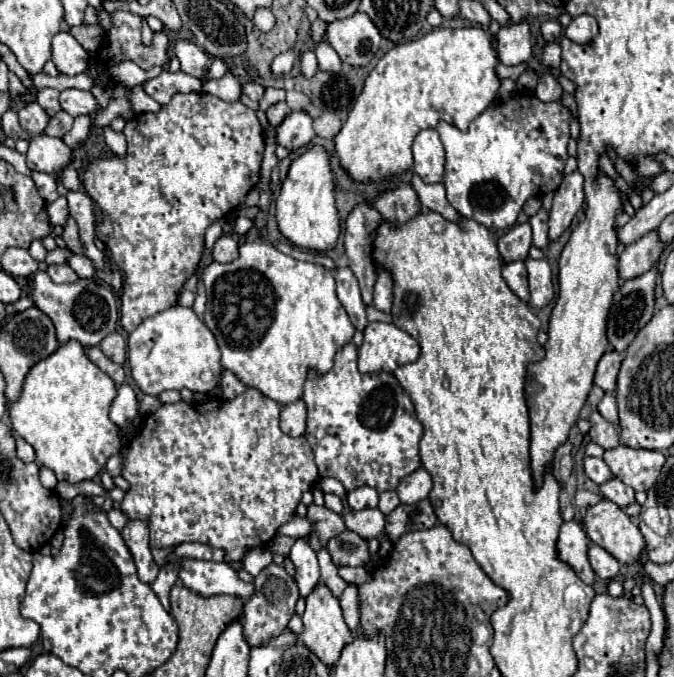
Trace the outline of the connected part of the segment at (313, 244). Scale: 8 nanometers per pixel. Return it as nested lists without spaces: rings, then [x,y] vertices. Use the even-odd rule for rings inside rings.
[[[314,145],[292,161],[288,177],[284,179],[276,199],[276,221],[280,233],[296,247],[328,251],[336,245],[340,235],[340,219],[334,199],[334,173],[330,167],[330,155],[324,147]]]

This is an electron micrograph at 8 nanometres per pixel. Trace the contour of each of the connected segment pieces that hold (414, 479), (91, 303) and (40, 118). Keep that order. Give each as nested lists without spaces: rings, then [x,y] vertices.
[[[420,467],[414,473],[410,473],[408,477],[404,477],[404,481],[400,481],[396,493],[402,503],[412,505],[416,501],[426,499],[430,489],[432,489],[432,477],[424,467]]]
[[[36,271],[32,275],[30,295],[34,305],[52,319],[60,343],[76,339],[84,347],[92,347],[98,345],[108,333],[116,329],[116,321],[118,321],[116,297],[110,287],[98,283],[96,279],[78,279],[76,283],[70,285],[66,283],[56,285],[46,271]]]
[[[34,101],[30,105],[26,105],[24,109],[18,111],[18,117],[20,117],[20,125],[22,129],[26,129],[30,135],[38,135],[44,131],[46,123],[48,123],[48,115],[46,111]]]

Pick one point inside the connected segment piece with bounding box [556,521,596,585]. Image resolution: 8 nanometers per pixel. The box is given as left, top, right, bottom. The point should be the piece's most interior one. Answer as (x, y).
(572, 546)

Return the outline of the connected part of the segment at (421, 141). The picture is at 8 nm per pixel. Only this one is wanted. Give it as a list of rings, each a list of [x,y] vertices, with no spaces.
[[[424,129],[412,143],[414,165],[412,171],[424,183],[438,183],[444,177],[444,147],[436,129]]]

